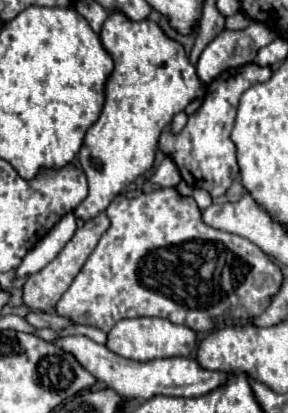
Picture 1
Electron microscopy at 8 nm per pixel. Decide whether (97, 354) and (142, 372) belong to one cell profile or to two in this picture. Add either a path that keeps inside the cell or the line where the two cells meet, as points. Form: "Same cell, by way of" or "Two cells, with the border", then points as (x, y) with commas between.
Same cell, by way of (118, 368)

